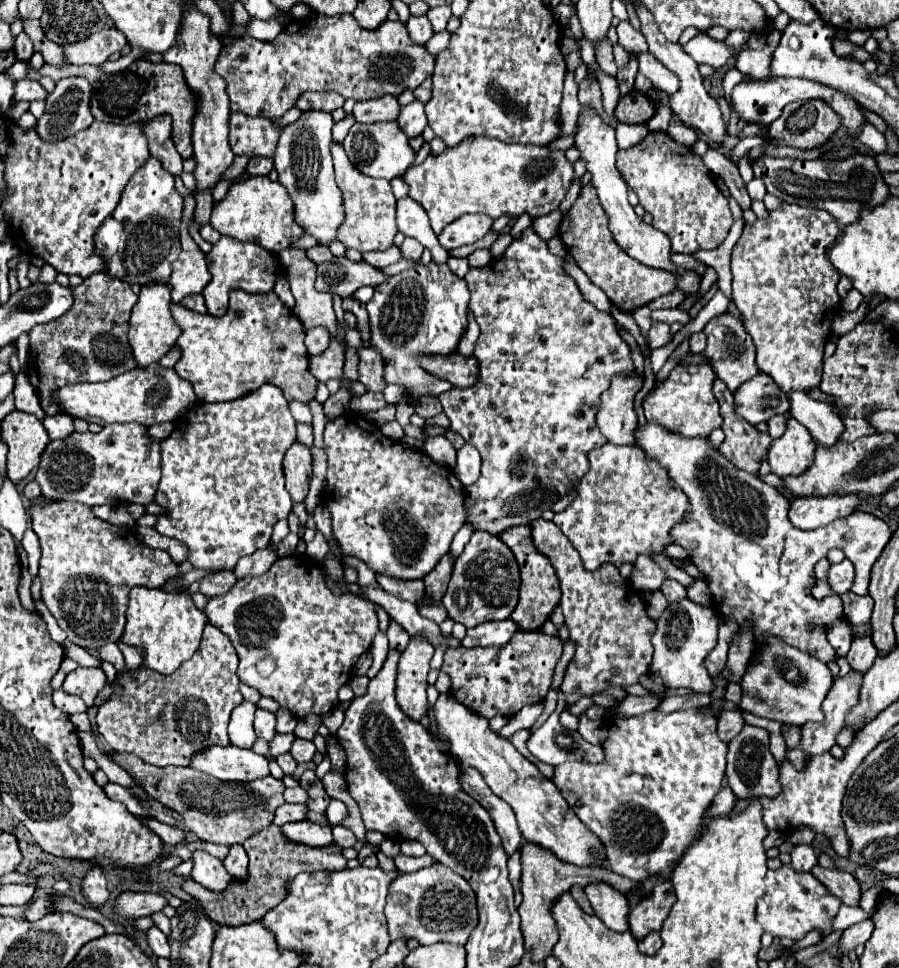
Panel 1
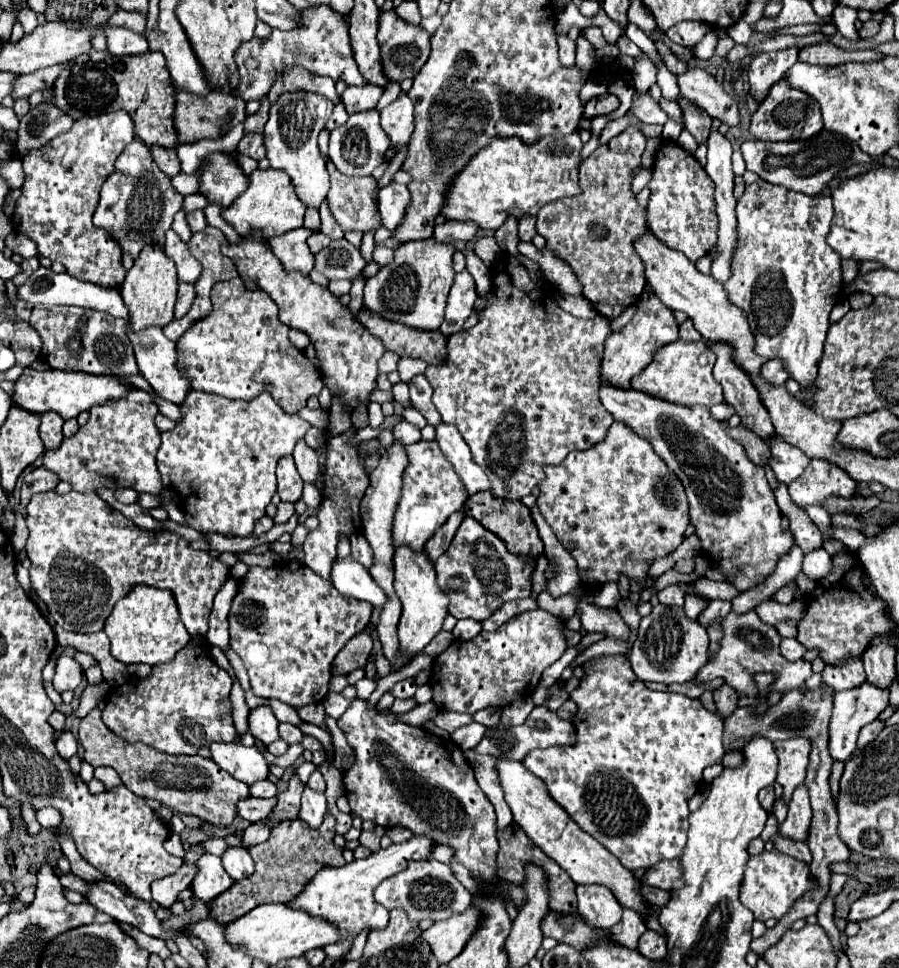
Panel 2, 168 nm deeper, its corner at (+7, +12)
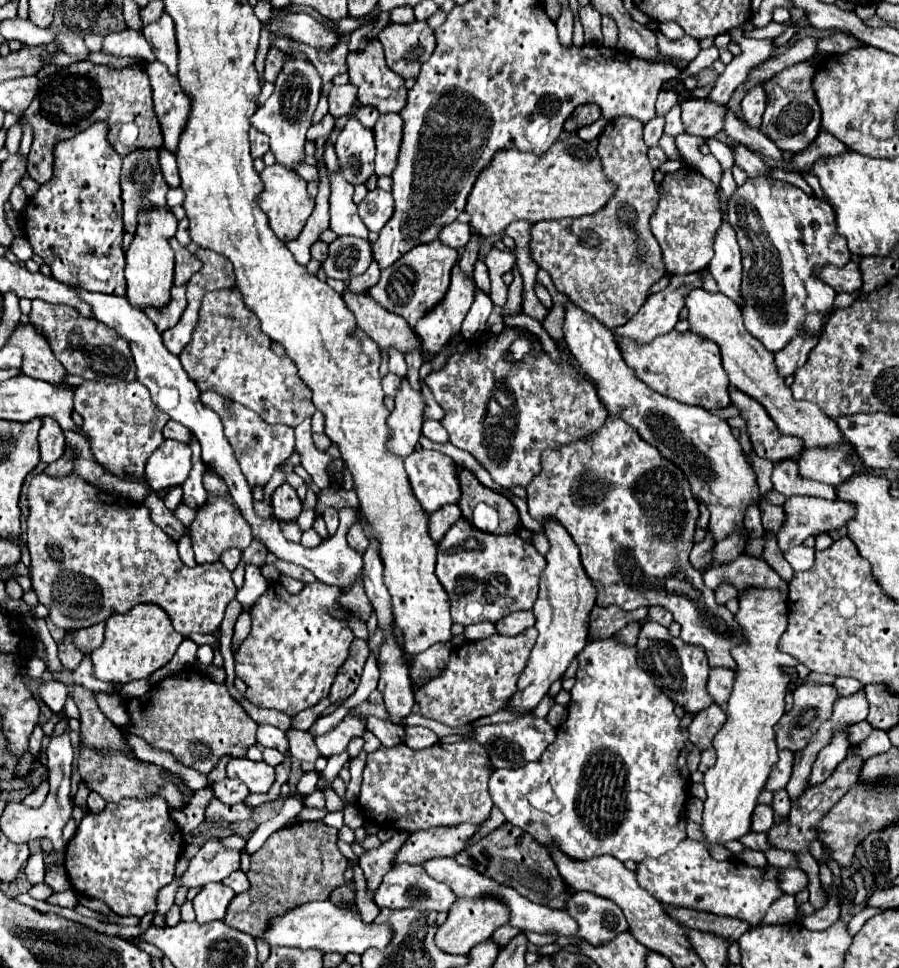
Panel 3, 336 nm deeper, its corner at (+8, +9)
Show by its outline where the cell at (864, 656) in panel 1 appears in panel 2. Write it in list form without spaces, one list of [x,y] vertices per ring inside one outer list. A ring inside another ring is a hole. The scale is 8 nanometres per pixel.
[[[849,657],[845,659],[845,663],[839,665],[827,665],[821,675],[823,675],[823,683],[827,683],[835,691],[853,689],[865,681],[863,661],[857,657]]]

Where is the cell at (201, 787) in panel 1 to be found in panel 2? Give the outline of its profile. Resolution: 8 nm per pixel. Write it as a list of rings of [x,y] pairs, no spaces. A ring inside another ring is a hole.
[[[93,709],[87,717],[81,719],[79,725],[79,743],[85,747],[83,761],[91,763],[93,767],[109,765],[113,767],[119,777],[123,779],[125,787],[129,787],[139,797],[151,797],[163,803],[165,807],[195,815],[209,825],[231,825],[237,817],[237,803],[241,799],[251,797],[249,785],[233,779],[229,773],[219,769],[211,759],[201,755],[167,755],[161,753],[145,743],[127,743],[121,737],[113,735],[101,723],[101,709]]]

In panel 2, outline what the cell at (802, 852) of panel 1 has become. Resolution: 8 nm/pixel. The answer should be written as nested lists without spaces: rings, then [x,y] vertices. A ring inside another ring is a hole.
[[[801,785],[793,793],[793,799],[789,803],[789,813],[779,829],[779,835],[785,835],[785,839],[793,839],[793,841],[807,841],[809,823],[811,823],[809,795],[807,795],[807,787]]]

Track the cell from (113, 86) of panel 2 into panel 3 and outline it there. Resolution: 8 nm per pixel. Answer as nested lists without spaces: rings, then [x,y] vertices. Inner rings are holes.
[[[76,62],[40,80],[40,90],[24,110],[20,124],[30,124],[34,132],[32,150],[28,154],[28,176],[38,184],[52,178],[52,156],[54,146],[62,140],[76,136],[94,122],[108,124],[108,142],[120,156],[130,154],[138,148],[158,148],[162,146],[162,130],[152,106],[152,88],[148,74],[140,66],[128,66],[122,70],[108,70],[106,66],[94,66],[90,62]],[[126,122],[134,122],[140,130],[136,142],[128,148],[120,142],[118,132]]]

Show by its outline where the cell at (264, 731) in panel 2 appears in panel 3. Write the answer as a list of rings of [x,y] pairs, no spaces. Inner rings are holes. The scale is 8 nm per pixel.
[[[268,724],[258,726],[258,744],[262,748],[276,748],[282,754],[288,754],[288,738],[282,730],[274,726],[268,726]]]

